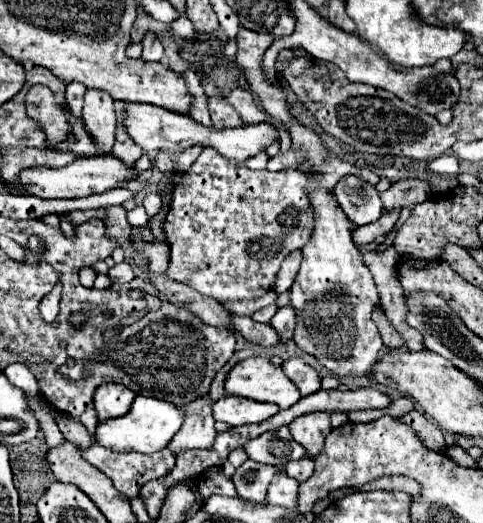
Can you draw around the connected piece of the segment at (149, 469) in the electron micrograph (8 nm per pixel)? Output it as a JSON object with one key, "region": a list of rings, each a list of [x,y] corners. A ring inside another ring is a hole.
{"region":[[[91,445],[87,451],[81,451],[83,457],[87,457],[87,461],[91,465],[95,465],[99,471],[103,471],[115,485],[117,491],[121,491],[125,497],[137,497],[139,489],[153,479],[165,477],[167,473],[173,471],[175,467],[175,455],[169,449],[161,449],[153,455],[139,455],[139,453],[115,453],[115,451],[107,451],[101,445]]]}

